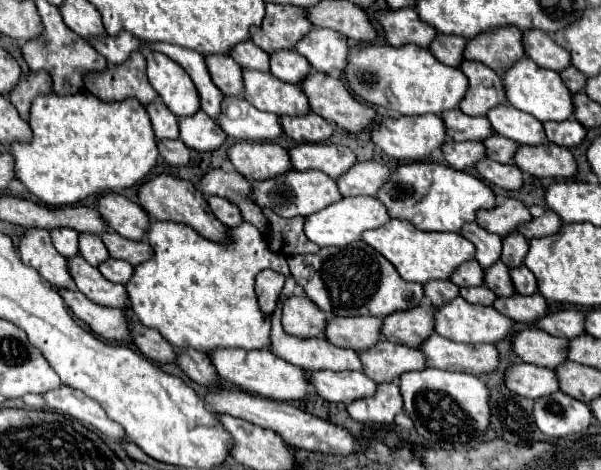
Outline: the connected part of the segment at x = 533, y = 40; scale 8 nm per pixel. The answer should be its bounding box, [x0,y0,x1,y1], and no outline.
[524,31,570,73]

